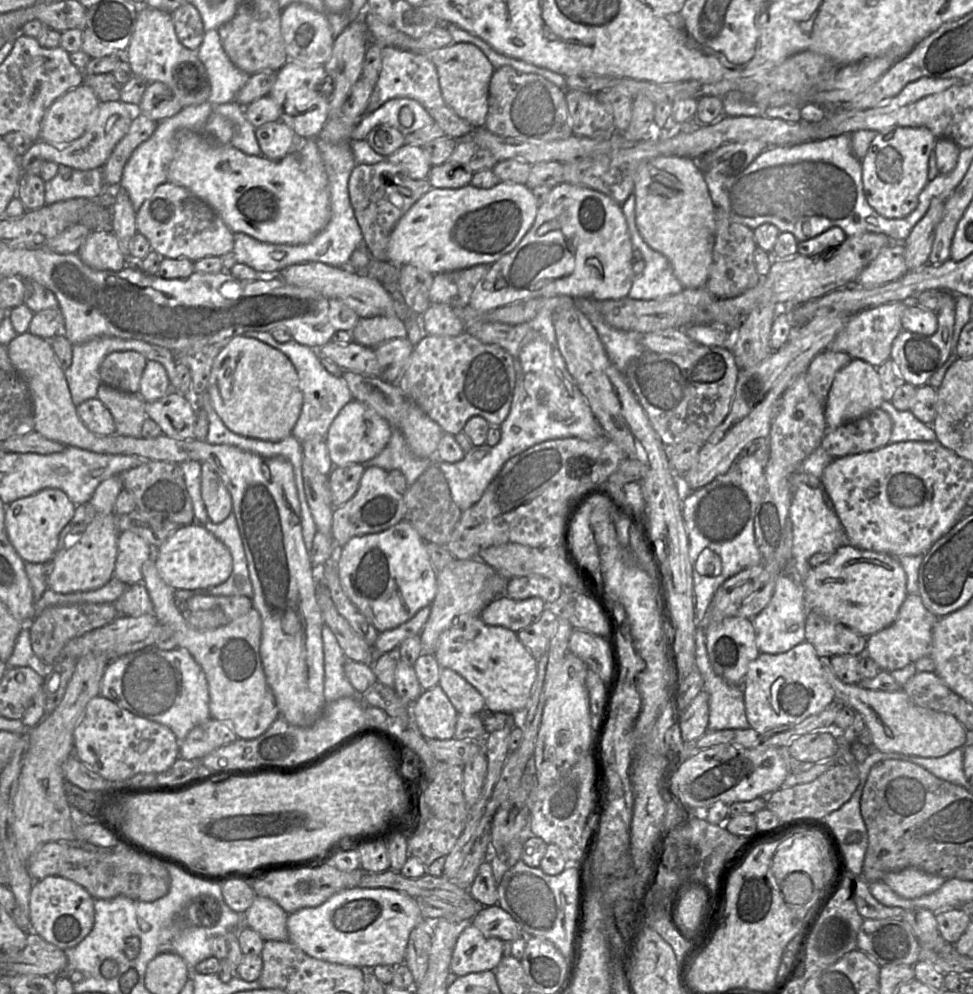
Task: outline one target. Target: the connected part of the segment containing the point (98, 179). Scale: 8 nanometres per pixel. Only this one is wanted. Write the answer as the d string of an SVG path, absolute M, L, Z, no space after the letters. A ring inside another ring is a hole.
M59 164L56 176L45 182L45 203L74 198L97 199L106 189L103 167L81 171Z

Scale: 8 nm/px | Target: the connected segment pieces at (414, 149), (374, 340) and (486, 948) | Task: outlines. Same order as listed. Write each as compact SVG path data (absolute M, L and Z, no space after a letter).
M403 145L386 160L400 168L396 174L404 174L413 180L427 179L432 168L423 148L412 145Z
M397 316L362 317L352 329L351 337L358 344L374 348L392 339L407 337L407 329Z
M469 922L454 946L450 971L458 977L494 971L503 957L503 943L499 938L486 937Z

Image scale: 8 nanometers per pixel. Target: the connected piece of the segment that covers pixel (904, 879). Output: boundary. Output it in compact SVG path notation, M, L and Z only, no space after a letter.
M907 868L888 873L881 881L905 899L914 899L939 889L945 878L925 873L918 869Z

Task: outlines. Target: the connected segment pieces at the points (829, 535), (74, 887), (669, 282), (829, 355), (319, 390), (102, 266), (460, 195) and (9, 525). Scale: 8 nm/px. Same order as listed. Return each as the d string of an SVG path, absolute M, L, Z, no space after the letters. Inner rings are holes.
M820 446L802 463L801 470L794 473L796 492L792 495L789 517L793 527L792 553L794 568L801 576L802 582L812 569L809 559L816 553L834 552L842 546L851 545L835 510L826 500L826 491L820 481L824 469L834 458Z
M58 875L35 881L30 892L30 929L62 950L75 947L93 928L94 900L81 885Z
M632 194L621 205L626 218L631 242L642 254L645 269L635 279L627 298L637 300L654 300L680 293L684 287L673 273L669 260L661 253L650 248L639 234L635 220L635 196Z
M825 349L810 363L806 372L806 380L810 390L824 404L824 410L835 375L847 366L852 359L845 352L834 352Z
M249 331L243 334L246 338L259 340L285 354L293 364L299 379L299 388L302 392L302 407L299 417L291 431L300 443L310 436L325 437L330 424L339 411L352 398L346 381L329 373L321 364L317 350L301 345L292 339L285 343L277 342L267 331Z
M111 230L91 232L77 254L94 270L121 271L127 265L118 238Z
M499 181L489 189L471 184L457 189L431 188L397 222L389 239L387 261L397 266L413 265L433 275L480 264L491 266L518 245L532 227L537 211L531 190L523 184Z
M46 488L6 506L5 529L11 545L24 562L47 564L59 551L59 537L72 520L76 505L62 490Z

